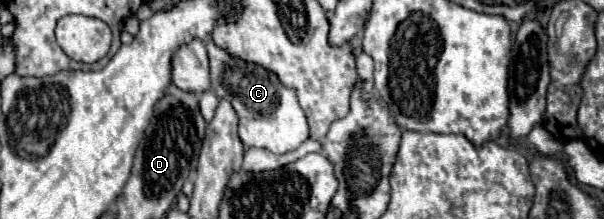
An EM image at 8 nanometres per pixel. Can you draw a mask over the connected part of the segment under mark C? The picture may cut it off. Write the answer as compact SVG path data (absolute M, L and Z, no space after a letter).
M214 41L206 43L210 57L210 83L218 97L228 99L240 119L238 135L246 147L262 147L272 153L288 153L308 139L306 115L298 103L296 89L280 83L278 75L254 63L246 63L220 49Z

